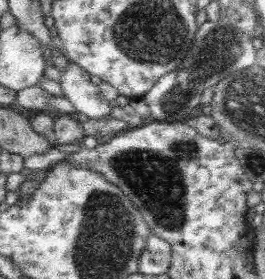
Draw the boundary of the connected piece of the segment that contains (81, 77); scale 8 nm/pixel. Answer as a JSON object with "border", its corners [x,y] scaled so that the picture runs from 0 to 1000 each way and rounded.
{"border":[[[264,208],[249,211],[260,229],[230,258],[242,344],[283,376],[291,401],[321,409],[332,423],[419,423],[419,373],[374,333],[374,308],[343,294],[343,265]]]}

